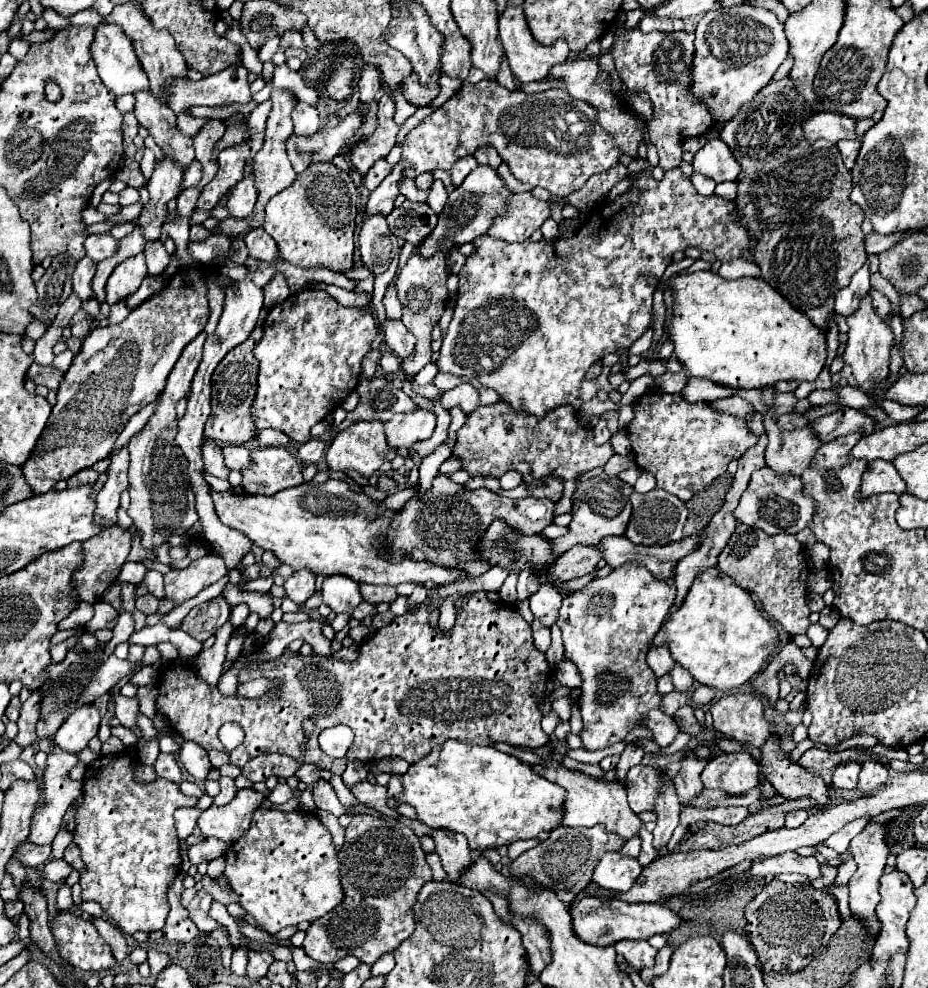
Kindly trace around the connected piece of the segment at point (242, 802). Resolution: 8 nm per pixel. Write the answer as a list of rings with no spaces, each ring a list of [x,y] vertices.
[[[241,789],[235,799],[223,807],[211,805],[197,819],[197,827],[205,837],[215,837],[225,843],[235,843],[247,829],[253,811],[263,803],[265,795],[249,789]]]

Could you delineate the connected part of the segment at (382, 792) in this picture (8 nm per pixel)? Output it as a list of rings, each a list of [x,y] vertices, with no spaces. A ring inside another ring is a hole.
[[[361,781],[355,783],[351,787],[351,793],[365,805],[377,809],[379,813],[383,813],[387,809],[387,787],[381,785],[371,785],[369,781]]]

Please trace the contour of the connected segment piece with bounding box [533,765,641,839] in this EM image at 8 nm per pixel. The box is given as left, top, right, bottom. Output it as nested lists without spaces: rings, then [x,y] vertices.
[[[533,765],[533,771],[557,785],[561,785],[567,795],[563,801],[563,825],[567,827],[593,827],[593,825],[605,825],[607,831],[617,833],[623,839],[631,839],[633,835],[637,835],[641,819],[629,809],[627,803],[627,795],[625,795],[625,787],[617,781],[599,781],[593,779],[589,775],[583,773],[573,773],[569,769],[545,769],[541,765]]]

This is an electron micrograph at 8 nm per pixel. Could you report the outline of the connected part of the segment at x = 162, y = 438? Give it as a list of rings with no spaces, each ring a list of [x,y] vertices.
[[[199,333],[181,353],[181,359],[175,363],[167,387],[159,397],[157,409],[147,421],[147,425],[129,441],[129,495],[131,495],[131,507],[127,513],[131,515],[135,529],[143,533],[143,547],[147,551],[153,551],[153,547],[165,543],[165,539],[173,533],[187,531],[199,517],[195,511],[195,493],[191,489],[191,479],[187,473],[187,459],[183,451],[175,445],[177,435],[177,417],[175,417],[175,405],[179,399],[187,397],[191,379],[199,367],[201,351],[205,343],[205,333]]]

